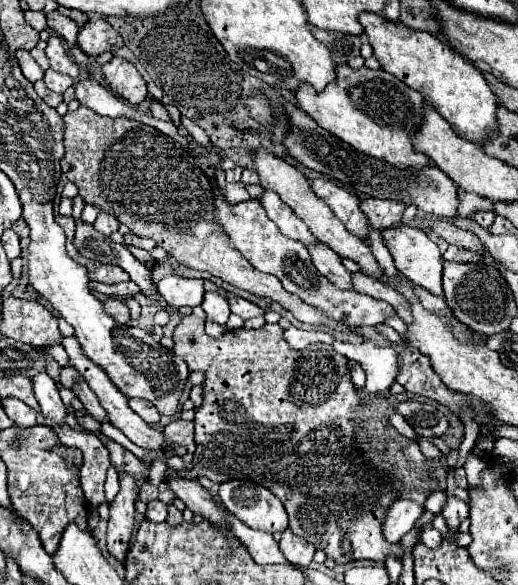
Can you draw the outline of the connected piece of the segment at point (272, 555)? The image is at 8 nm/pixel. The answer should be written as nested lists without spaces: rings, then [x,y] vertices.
[[[229,515],[229,523],[231,523],[237,539],[241,539],[243,545],[247,547],[247,551],[251,553],[255,563],[259,563],[259,565],[265,565],[265,563],[285,563],[287,565],[289,563],[285,559],[285,555],[279,551],[279,545],[271,533],[251,529],[245,523],[241,523],[239,519],[235,519],[233,515]]]

